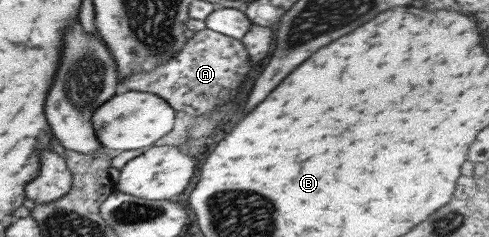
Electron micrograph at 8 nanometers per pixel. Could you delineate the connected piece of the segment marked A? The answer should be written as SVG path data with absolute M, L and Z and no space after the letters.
M205 27L202 31L195 31L174 57L149 72L127 75L120 82L128 91L156 94L174 112L182 111L188 116L196 117L208 114L217 105L231 101L246 79L250 66L248 52L241 40L232 39Z

